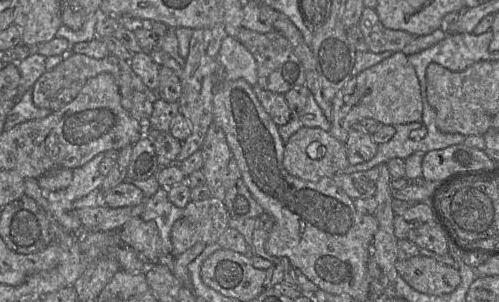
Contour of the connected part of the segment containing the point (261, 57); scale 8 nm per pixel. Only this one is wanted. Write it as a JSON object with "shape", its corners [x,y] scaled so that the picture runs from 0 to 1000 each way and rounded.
{"shape":[[[485,89],[475,129],[509,189],[515,212],[517,281],[525,295],[571,311],[587,291],[613,281],[611,238],[601,199],[579,136],[553,99],[523,113]]]}

